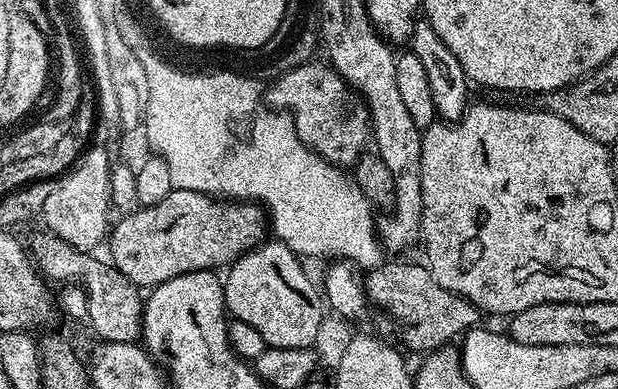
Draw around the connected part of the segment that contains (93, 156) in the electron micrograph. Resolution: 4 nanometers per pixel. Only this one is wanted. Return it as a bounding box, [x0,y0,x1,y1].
[40,144,112,253]

